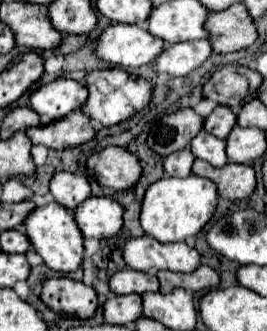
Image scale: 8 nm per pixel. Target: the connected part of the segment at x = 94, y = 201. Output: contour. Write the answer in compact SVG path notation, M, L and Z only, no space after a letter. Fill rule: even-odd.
M90 196L74 210L74 220L84 238L112 238L122 228L122 208L110 196Z

